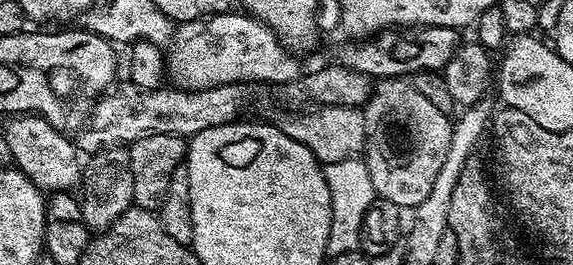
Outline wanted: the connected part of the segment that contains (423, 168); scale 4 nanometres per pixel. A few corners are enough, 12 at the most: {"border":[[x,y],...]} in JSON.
{"border":[[401,78],[361,112],[375,195],[427,199],[451,119]]}

